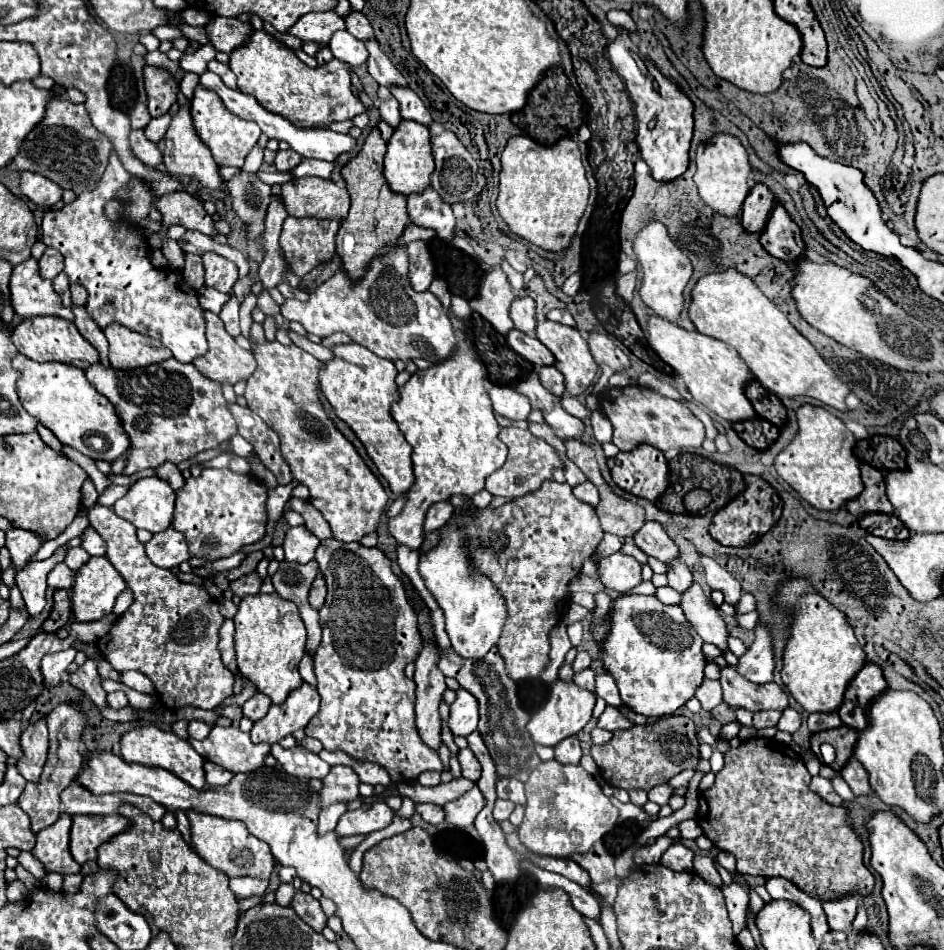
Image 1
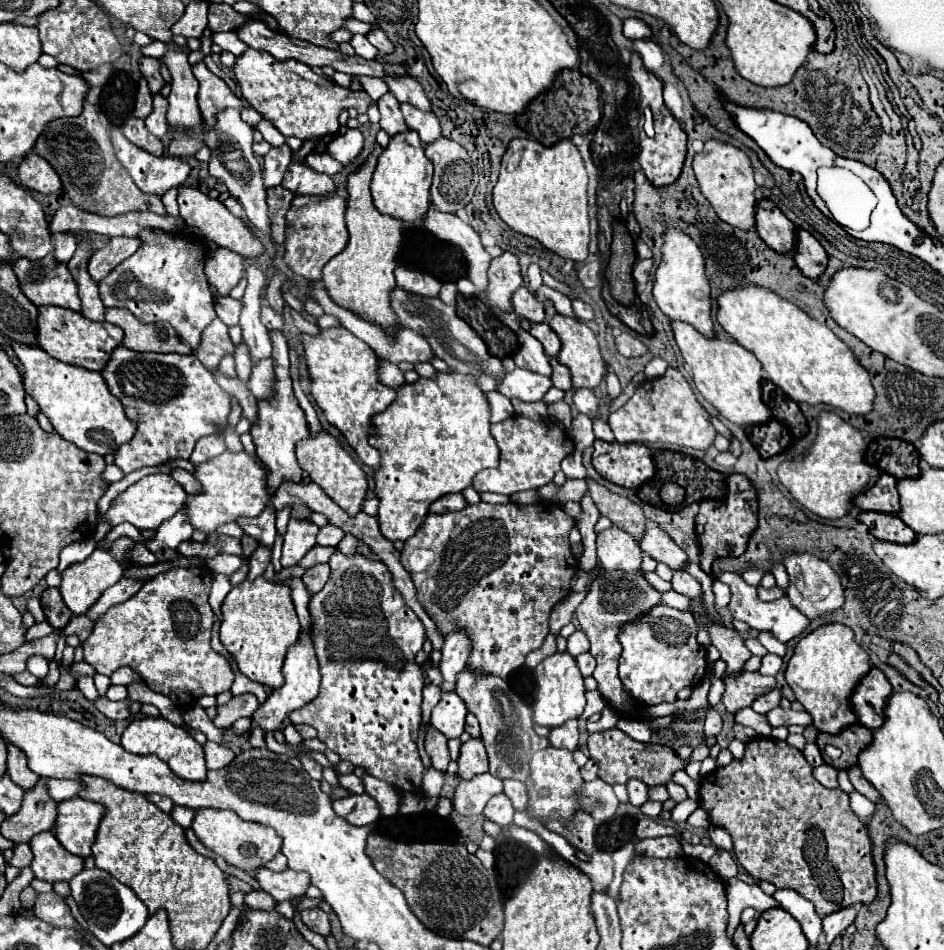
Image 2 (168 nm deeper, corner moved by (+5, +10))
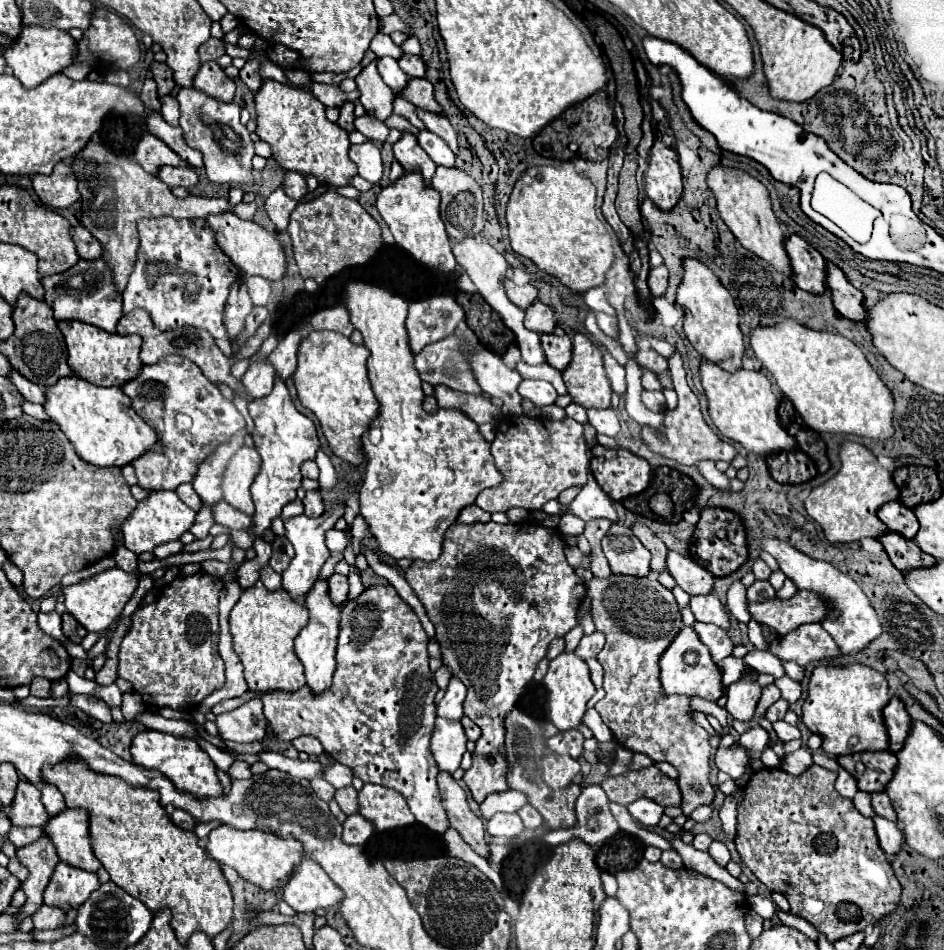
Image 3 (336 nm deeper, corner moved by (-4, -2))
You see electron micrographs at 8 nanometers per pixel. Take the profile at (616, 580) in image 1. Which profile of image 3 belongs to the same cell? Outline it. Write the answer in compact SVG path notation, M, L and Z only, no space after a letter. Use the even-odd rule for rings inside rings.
M612 524L608 534L602 538L602 550L614 574L648 576L650 552L642 546L642 542L632 534L628 526Z

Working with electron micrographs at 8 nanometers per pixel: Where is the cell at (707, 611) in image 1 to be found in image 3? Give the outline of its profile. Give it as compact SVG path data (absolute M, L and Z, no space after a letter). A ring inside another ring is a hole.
M748 666L746 674L728 686L726 710L736 720L750 720L754 716L754 708L758 704L760 692L762 688L758 684L758 672Z

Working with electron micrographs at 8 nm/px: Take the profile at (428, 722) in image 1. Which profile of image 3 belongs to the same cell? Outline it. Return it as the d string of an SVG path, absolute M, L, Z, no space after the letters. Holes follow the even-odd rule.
M440 772L438 788L440 788L444 808L448 812L450 826L458 830L458 834L464 838L464 842L468 842L472 846L474 852L488 858L488 846L484 840L484 836L486 836L484 822L478 816L474 816L472 810L468 808L466 794L460 788L460 784L452 776L448 776L448 772Z

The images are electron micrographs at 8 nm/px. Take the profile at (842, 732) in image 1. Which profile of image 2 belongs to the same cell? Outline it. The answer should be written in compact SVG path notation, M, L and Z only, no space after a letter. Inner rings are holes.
M827 624L811 632L803 640L799 640L795 654L791 656L785 670L785 678L795 692L795 698L803 704L805 712L813 718L813 726L819 732L827 732L827 734L819 734L817 738L819 748L823 750L827 744L831 744L841 750L841 756L837 760L823 754L823 760L837 770L847 770L855 766L859 752L871 744L871 736L873 736L871 730L857 724L857 716L851 708L851 692L857 688L859 680L865 674L869 674L869 670L871 670L869 654L855 642L853 632L843 624Z

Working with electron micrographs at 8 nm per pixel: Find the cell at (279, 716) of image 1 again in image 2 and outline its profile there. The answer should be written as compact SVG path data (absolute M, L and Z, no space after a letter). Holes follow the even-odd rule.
M313 628L301 630L297 642L287 650L287 658L285 658L285 666L283 666L283 676L285 676L285 684L277 690L273 690L269 694L269 698L265 700L265 704L261 704L257 708L257 712L253 714L253 720L261 726L263 732L271 732L277 730L281 726L281 722L289 716L289 712L301 708L303 704L311 702L317 692L319 692L319 684L321 684L321 674L319 674L319 662L315 656L315 648L313 648Z

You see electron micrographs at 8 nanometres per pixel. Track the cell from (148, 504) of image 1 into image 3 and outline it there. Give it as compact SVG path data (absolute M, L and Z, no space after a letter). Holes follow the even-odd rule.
M168 490L152 492L146 500L140 500L138 506L130 512L128 520L124 520L124 524L122 524L124 546L134 554L152 552L156 546L166 544L170 540L178 540L184 532L188 532L190 526L194 524L194 516L196 516L196 512L192 508L188 508L176 496L176 492L168 492Z

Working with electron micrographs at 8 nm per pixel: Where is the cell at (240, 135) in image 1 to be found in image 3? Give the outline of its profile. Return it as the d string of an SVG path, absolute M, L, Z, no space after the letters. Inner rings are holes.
M204 62L194 78L194 88L224 102L232 102L236 84L224 74L216 62Z

